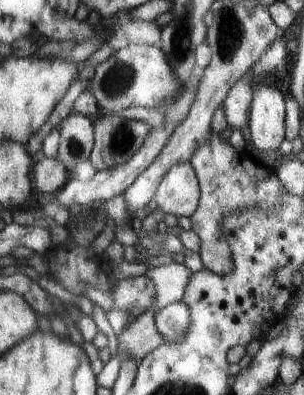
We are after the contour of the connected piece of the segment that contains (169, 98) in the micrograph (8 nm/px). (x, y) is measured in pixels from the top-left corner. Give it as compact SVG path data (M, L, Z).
M129 44L118 49L94 69L91 92L102 111L121 111L128 107L147 107L164 112L174 104L185 87L180 84L174 67L161 47L147 44Z

